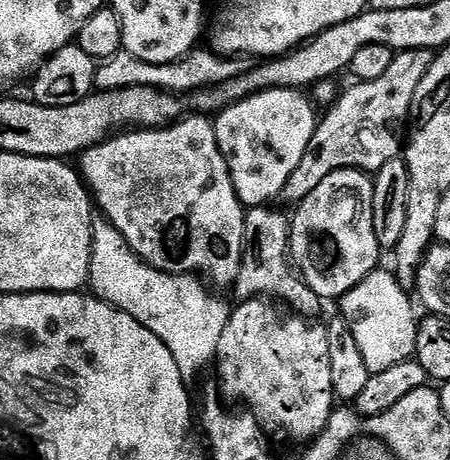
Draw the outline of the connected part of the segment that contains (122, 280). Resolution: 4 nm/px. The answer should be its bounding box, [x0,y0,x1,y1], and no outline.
[88,221,230,381]

